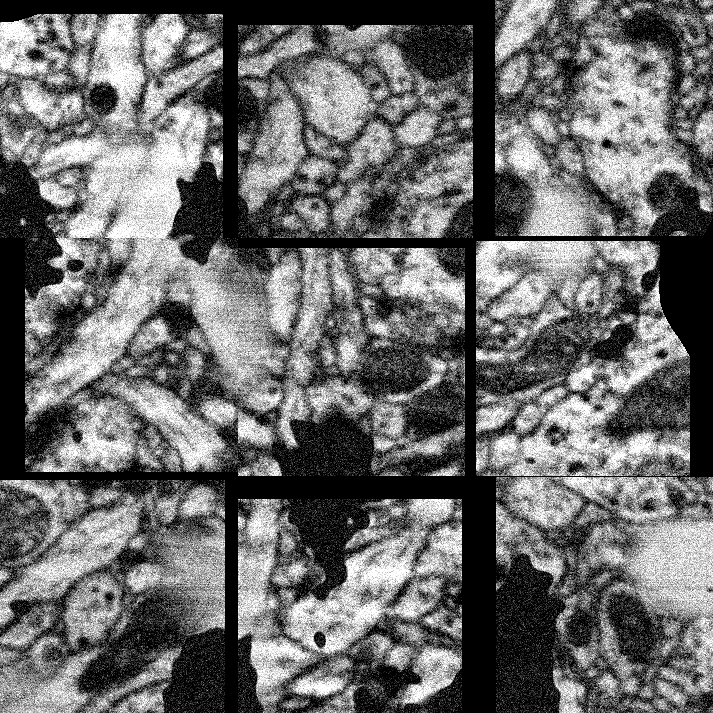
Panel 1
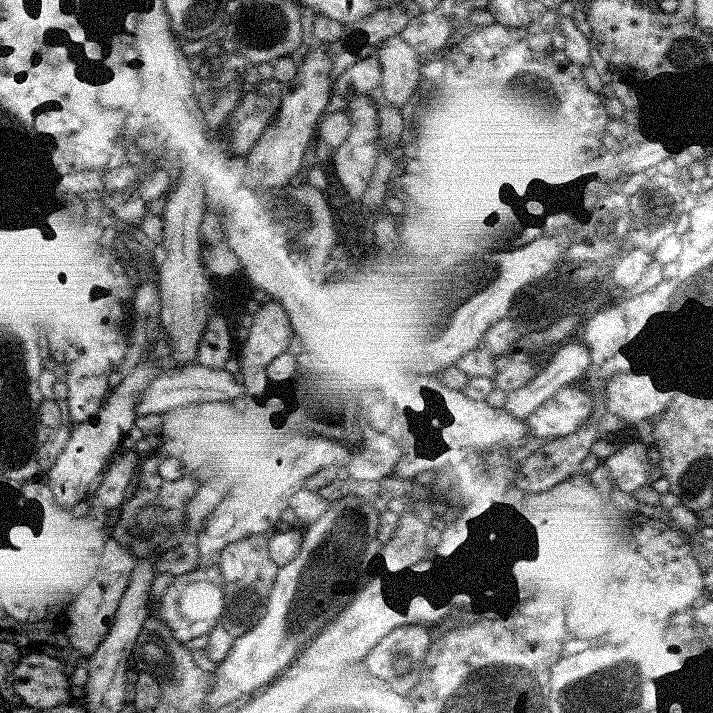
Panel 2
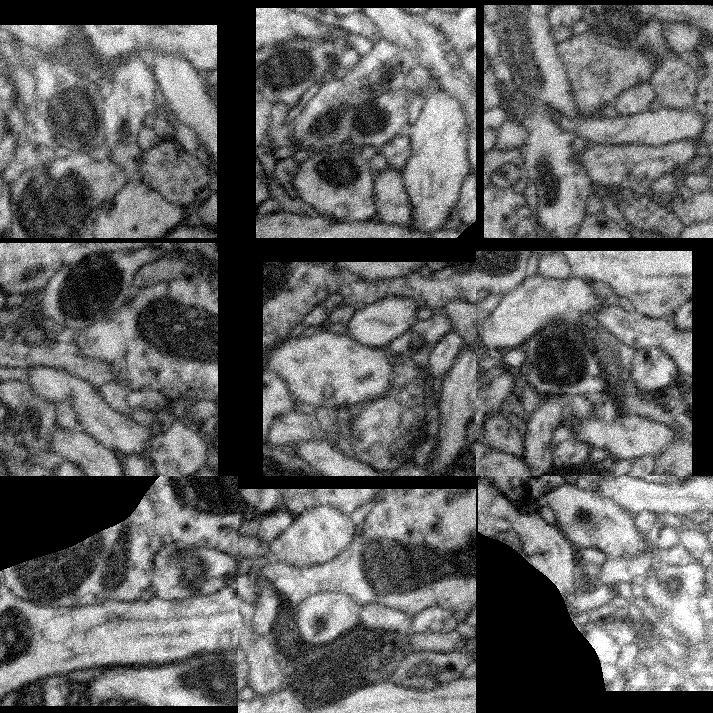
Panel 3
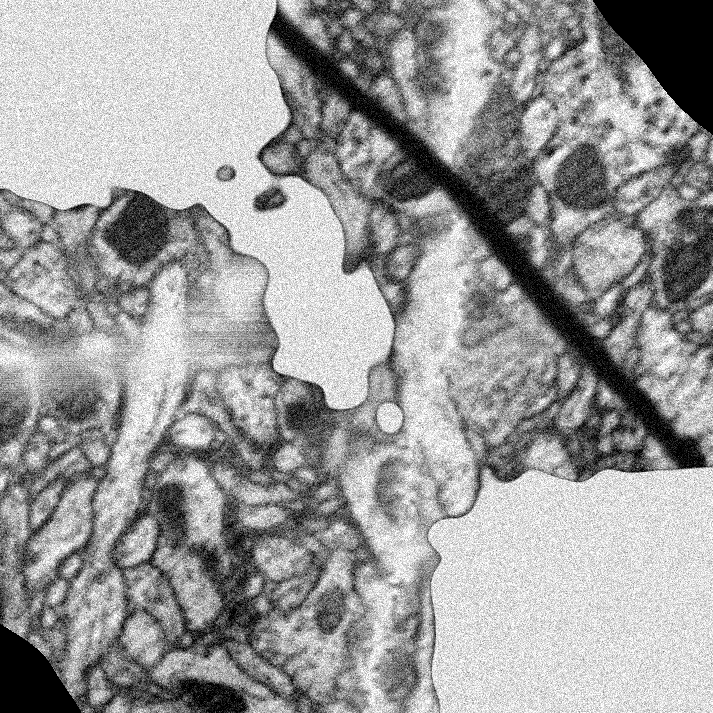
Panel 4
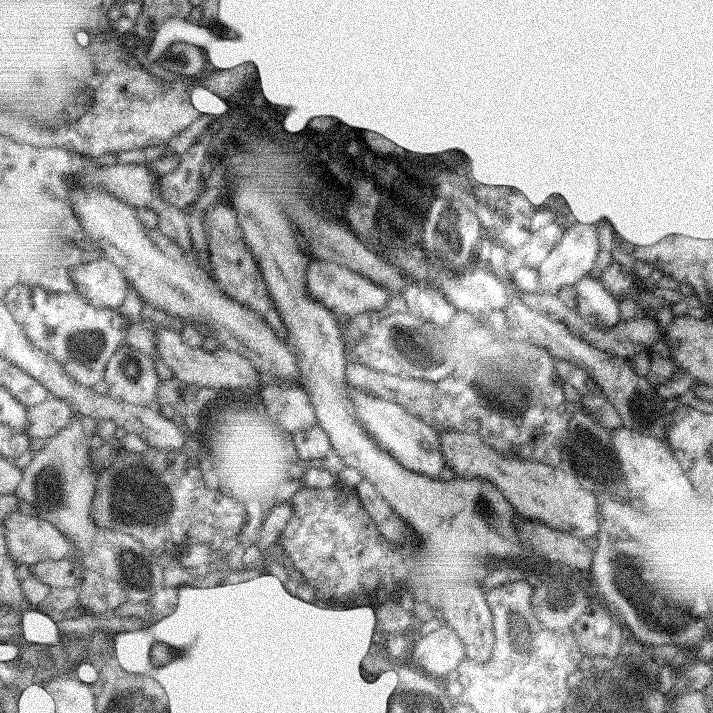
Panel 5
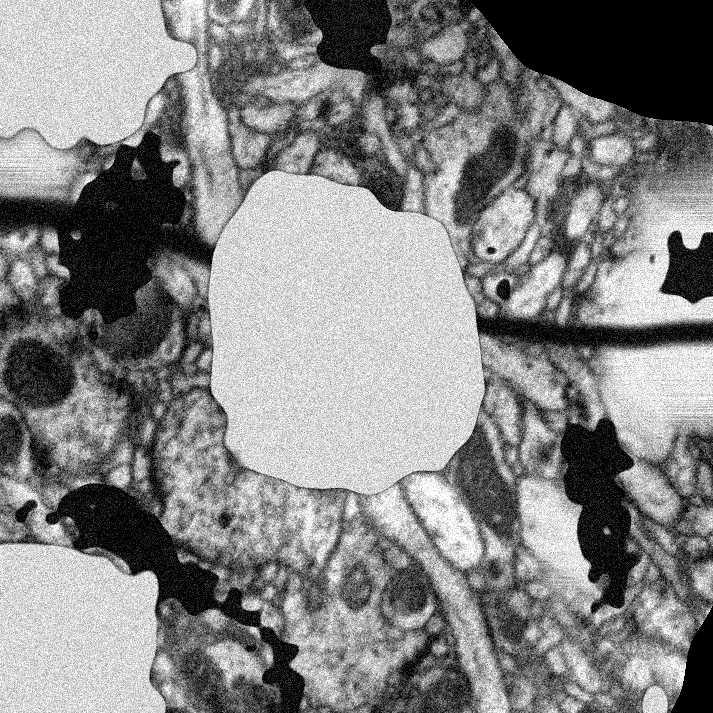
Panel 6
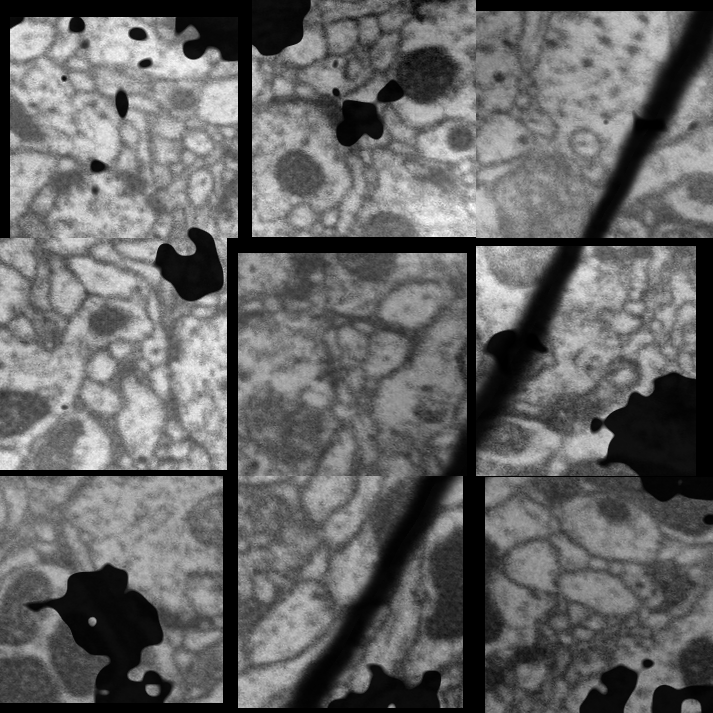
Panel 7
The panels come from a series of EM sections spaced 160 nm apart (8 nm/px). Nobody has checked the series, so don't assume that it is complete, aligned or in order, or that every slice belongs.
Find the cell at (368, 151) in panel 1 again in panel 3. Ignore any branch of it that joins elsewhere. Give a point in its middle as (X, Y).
(123, 434)

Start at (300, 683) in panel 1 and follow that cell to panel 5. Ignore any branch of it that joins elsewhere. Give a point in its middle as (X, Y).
(597, 305)

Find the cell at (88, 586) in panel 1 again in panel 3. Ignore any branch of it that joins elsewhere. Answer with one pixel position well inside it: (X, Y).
(675, 82)

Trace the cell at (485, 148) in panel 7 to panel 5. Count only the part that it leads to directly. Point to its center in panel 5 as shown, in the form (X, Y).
(101, 283)

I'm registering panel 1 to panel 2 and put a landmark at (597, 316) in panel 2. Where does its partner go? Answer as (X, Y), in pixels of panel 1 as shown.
(490, 435)

